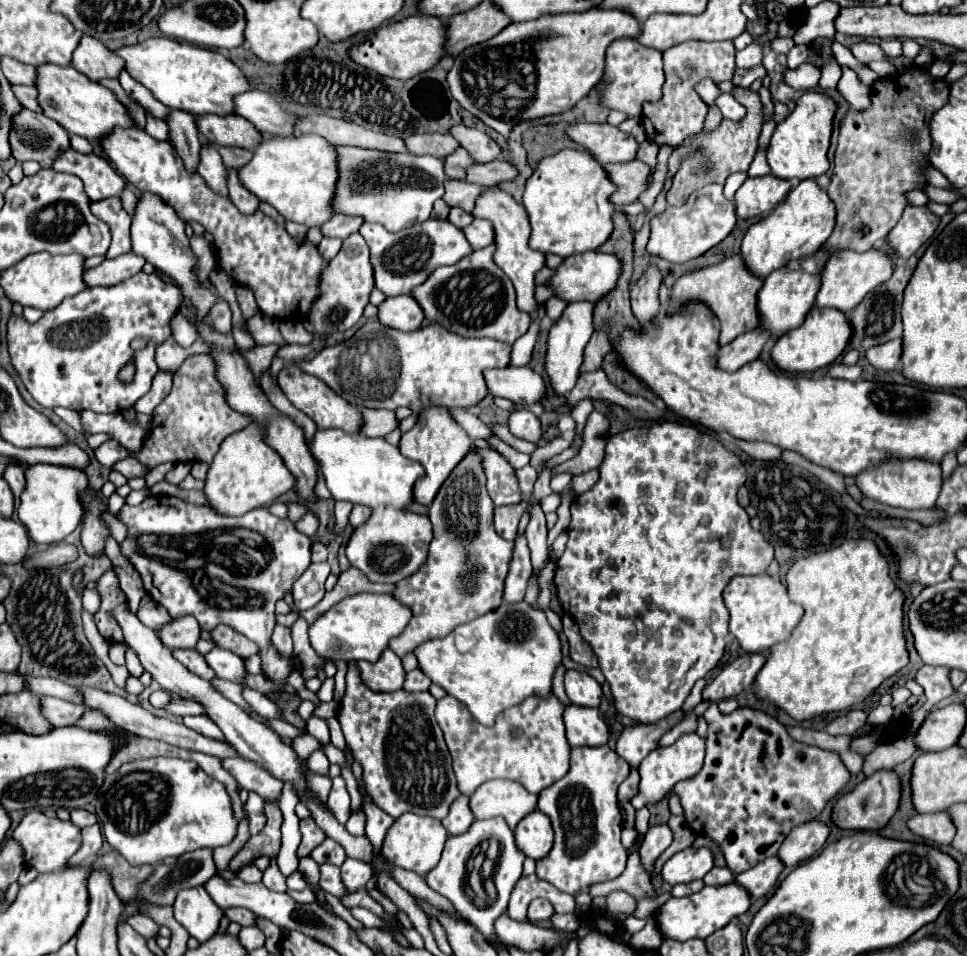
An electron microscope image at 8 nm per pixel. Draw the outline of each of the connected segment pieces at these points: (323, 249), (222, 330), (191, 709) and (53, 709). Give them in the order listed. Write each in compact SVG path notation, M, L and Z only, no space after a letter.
M323 238L319 242L319 252L325 254L327 260L331 260L339 252L339 248L341 248L341 240L339 238Z
M219 300L211 310L209 314L205 316L203 320L205 324L209 324L215 332L227 336L231 334L231 310L229 310L229 304L225 300Z
M173 698L171 704L165 708L169 710L171 714L179 714L179 716L187 716L187 714L207 714L203 712L203 706L195 700L187 700L187 698Z
M37 696L37 698L39 698L39 708L43 712L43 718L51 722L55 728L75 724L75 720L85 712L85 706L71 704L67 700L59 700L53 696Z

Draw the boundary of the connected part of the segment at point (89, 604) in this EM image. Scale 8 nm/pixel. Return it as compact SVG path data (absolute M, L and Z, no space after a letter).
M89 588L83 590L83 608L89 614L95 614L99 610L99 592L97 590L89 590Z

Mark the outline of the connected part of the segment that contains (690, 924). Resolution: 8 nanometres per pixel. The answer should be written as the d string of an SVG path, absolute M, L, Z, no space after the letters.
M725 884L725 886L705 886L701 892L683 896L683 898L669 898L663 906L659 906L655 920L661 936L665 940L691 940L691 938L705 938L713 934L715 930L723 928L733 916L741 916L751 906L751 898L747 892L743 892L741 886Z

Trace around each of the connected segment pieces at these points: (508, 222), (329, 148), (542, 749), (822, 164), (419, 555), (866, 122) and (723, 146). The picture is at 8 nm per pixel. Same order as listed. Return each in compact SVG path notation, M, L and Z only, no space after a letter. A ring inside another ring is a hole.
M491 188L483 196L479 196L479 202L475 204L473 216L487 218L493 224L493 228L495 228L495 244L497 244L497 252L493 256L495 264L513 282L513 286L517 290L517 306L519 306L519 310L523 310L523 312L527 312L531 316L537 316L541 304L535 298L535 274L545 266L545 256L543 256L543 252L535 252L533 248L529 248L531 226L529 226L525 208L521 204L517 204L507 192L499 190L499 188Z
M317 134L263 140L255 148L253 160L239 170L239 180L259 200L269 202L283 218L309 228L321 226L335 214L333 196L339 180L337 146Z
M445 696L437 702L435 718L445 734L445 742L453 756L453 770L461 794L471 796L483 782L495 778L507 778L519 782L529 792L539 794L543 788L557 782L569 770L569 744L563 724L565 706L555 698L531 696L523 704L499 714L495 726L481 726L465 704L459 704L453 696Z
M809 90L805 92L799 100L795 110L777 124L771 144L767 148L767 162L771 166L771 174L791 180L805 180L805 178L815 178L819 174L825 174L829 170L829 160L827 160L827 150L831 144L831 134L833 134L833 120L837 112L837 102L827 96L825 92Z
M375 508L371 518L355 528L345 554L351 566L359 568L371 582L397 584L399 580L415 574L423 566L431 540L433 530L427 516L395 508Z
M913 66L899 70L899 74L881 78L873 84L873 106L867 112L855 112L851 110L839 132L839 146L835 152L835 168L831 174L831 184L829 184L829 196L835 202L837 216L835 216L835 232L827 238L827 244L823 244L823 252L841 252L845 248L853 248L855 252L865 252L873 246L875 240L885 238L889 230L899 222L901 212L905 208L905 192L915 190L917 184L925 184L923 176L919 174L919 166L927 166L927 154L931 150L931 138L929 138L929 120L935 110L939 110L943 104L949 100L949 84L945 80L933 78L925 68ZM913 128L919 138L917 142L905 142L897 140L897 136Z
M737 88L733 92L733 96L747 108L747 116L739 122L723 120L723 124L715 132L707 134L703 150L699 150L695 156L691 156L689 160L685 160L681 164L681 168L673 176L673 184L667 192L667 202L671 206L683 206L687 202L687 198L691 196L691 192L703 188L705 184L713 184L713 182L723 184L729 174L749 170L749 164L751 164L753 156L757 154L759 134L761 134L761 124L763 124L761 100L759 100L759 96L753 96L753 92L747 90L747 88Z

